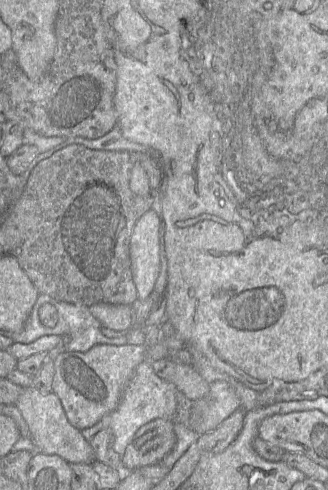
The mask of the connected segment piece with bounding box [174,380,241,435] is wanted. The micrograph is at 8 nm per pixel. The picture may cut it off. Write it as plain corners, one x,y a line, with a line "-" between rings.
216,380
210,384
209,395
202,399
189,399
178,392
174,421
179,421
202,435
216,429
239,408
241,402
231,383

